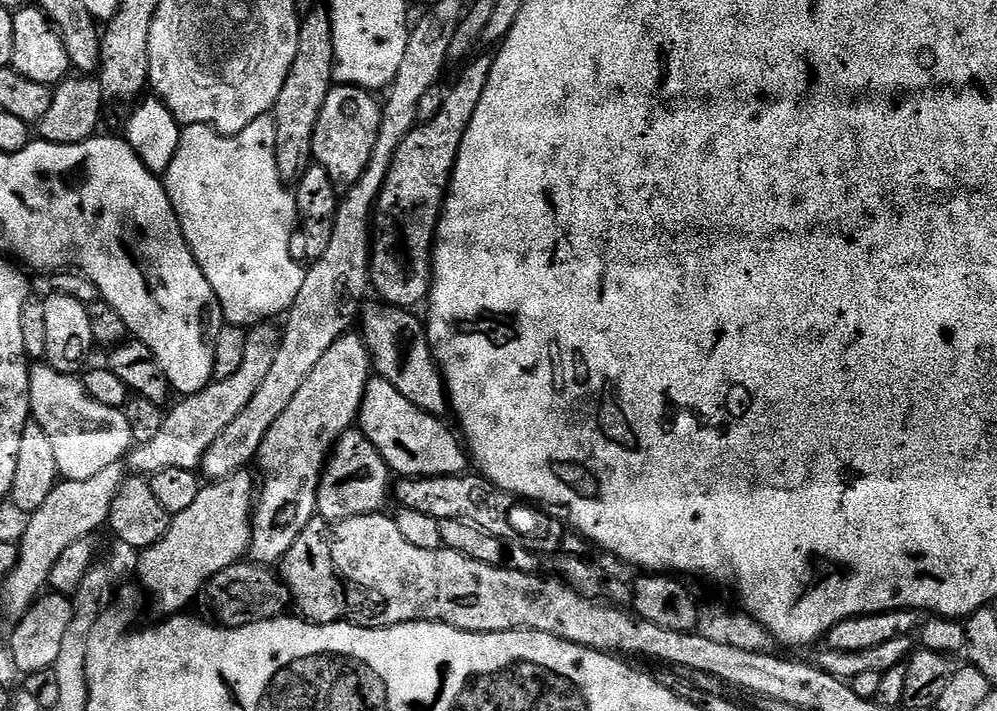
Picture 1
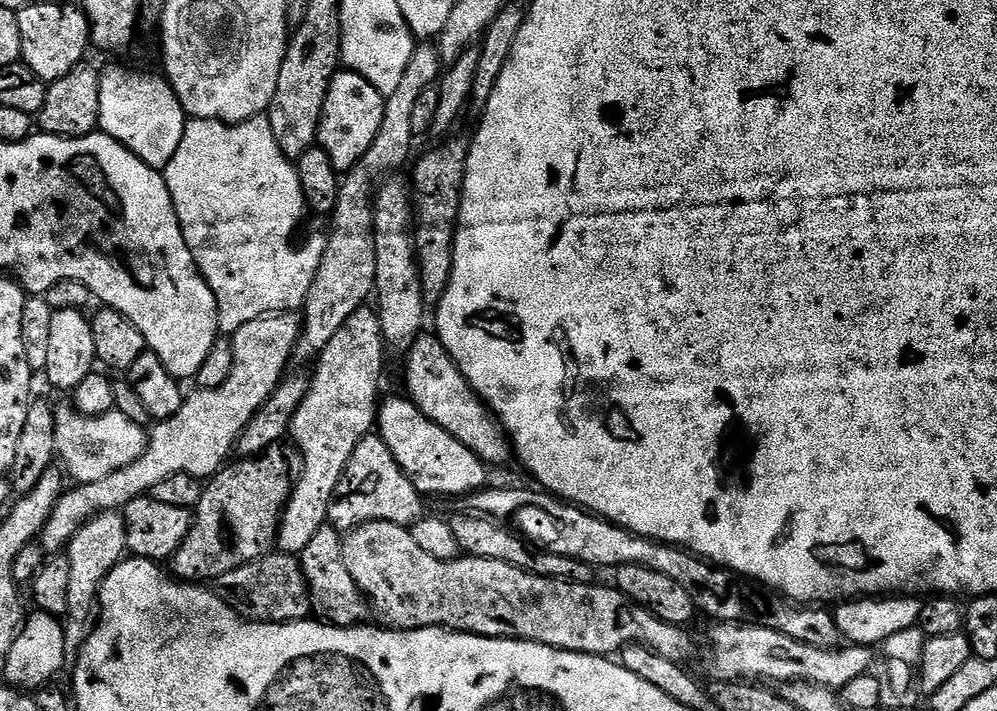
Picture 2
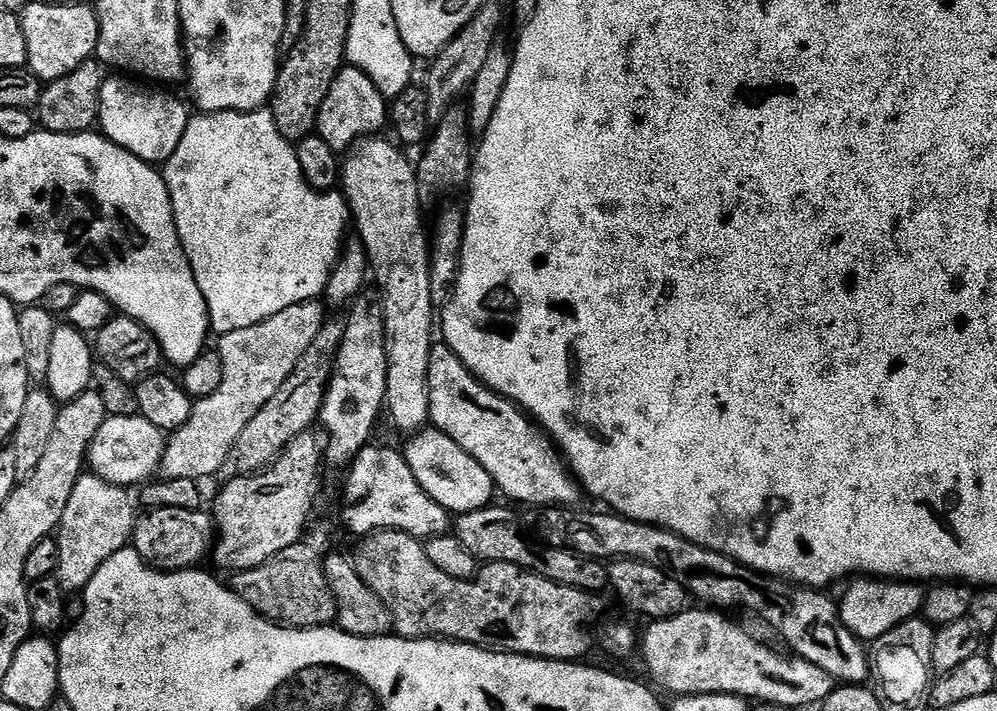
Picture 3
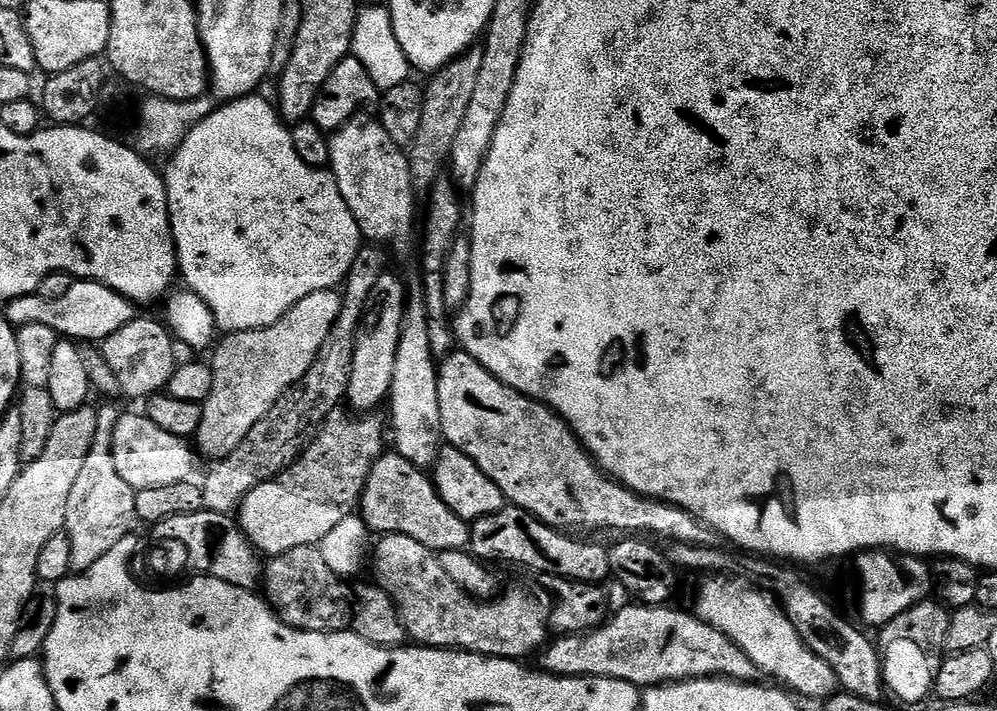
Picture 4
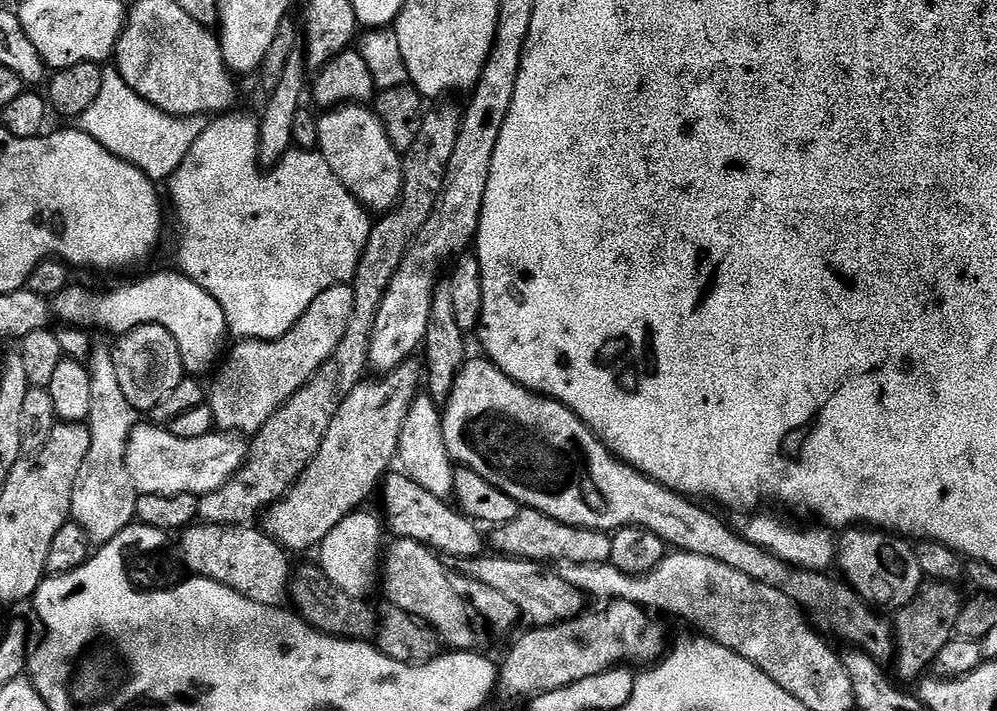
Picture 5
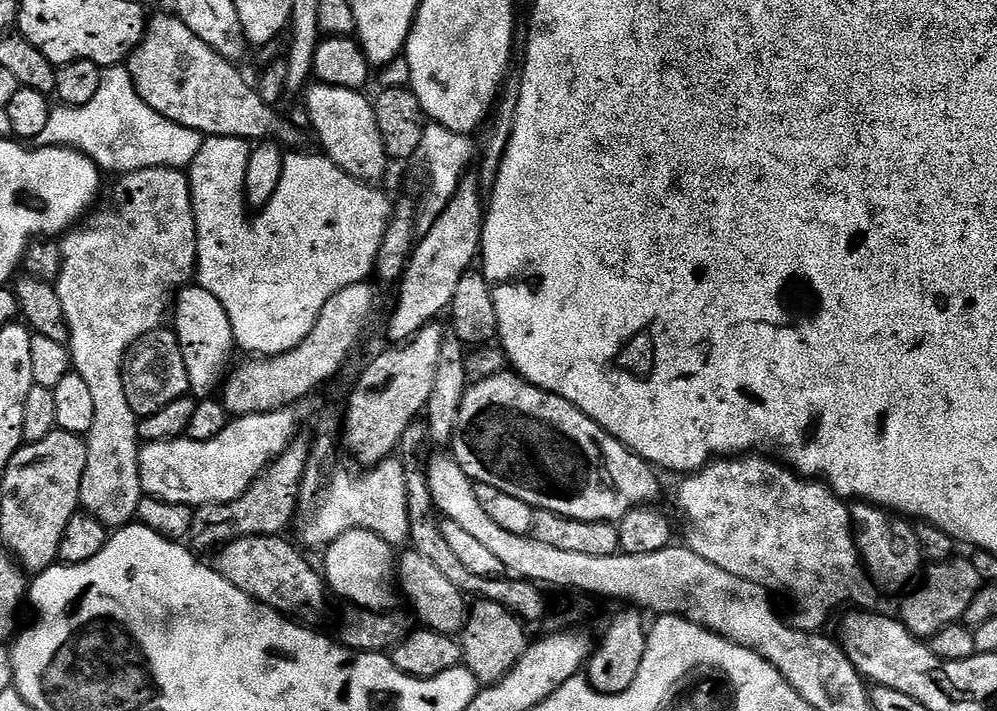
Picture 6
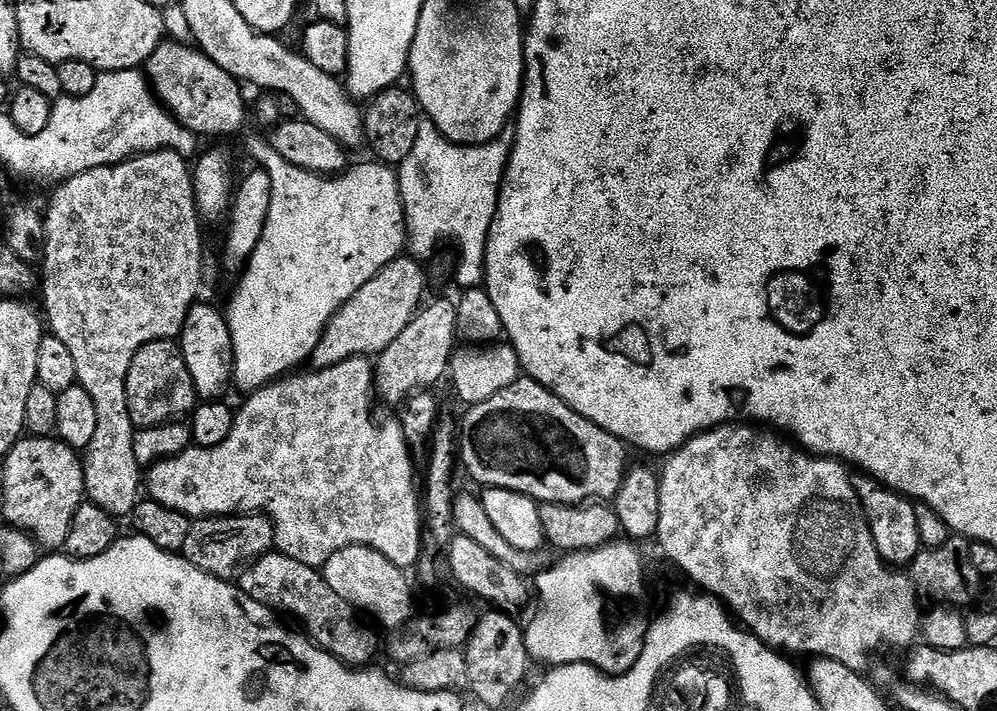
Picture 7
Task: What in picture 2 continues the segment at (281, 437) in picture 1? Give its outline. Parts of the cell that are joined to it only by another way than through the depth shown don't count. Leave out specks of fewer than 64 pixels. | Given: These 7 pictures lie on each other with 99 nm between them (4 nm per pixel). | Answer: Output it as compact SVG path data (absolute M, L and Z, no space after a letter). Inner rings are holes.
M365 306L354 310L354 314L350 314L350 318L346 318L346 322L342 322L342 330L338 330L338 334L334 334L334 338L330 340L324 351L320 353L318 359L315 361L314 367L316 367L316 373L311 373L308 381L308 393L302 402L302 406L298 406L290 429L290 440L296 443L296 448L300 451L301 458L304 459L304 473L301 474L300 480L298 476L298 479L295 481L292 494L289 496L283 512L280 513L280 526L276 529L275 547L279 551L288 553L289 556L299 557L300 553L306 550L306 546L310 546L310 542L314 539L314 534L318 534L318 530L322 530L328 524L328 511L330 510L332 495L342 478L342 474L346 470L346 462L350 462L350 454L354 454L354 446L358 446L358 442L362 442L365 436L373 431L374 425L377 423L378 399L376 400L376 395L380 392L380 375L384 372L384 348L386 349L386 341L377 309L372 306Z

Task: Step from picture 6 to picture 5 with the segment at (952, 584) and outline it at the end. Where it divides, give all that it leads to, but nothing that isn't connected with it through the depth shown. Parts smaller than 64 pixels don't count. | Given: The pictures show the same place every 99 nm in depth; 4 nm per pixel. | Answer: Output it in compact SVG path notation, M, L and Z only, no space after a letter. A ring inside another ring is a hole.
M932 582L909 602L905 608L895 613L894 648L900 652L900 668L910 675L920 678L925 675L924 667L935 665L938 650L946 646L956 636L956 623L962 607L961 589L951 584Z

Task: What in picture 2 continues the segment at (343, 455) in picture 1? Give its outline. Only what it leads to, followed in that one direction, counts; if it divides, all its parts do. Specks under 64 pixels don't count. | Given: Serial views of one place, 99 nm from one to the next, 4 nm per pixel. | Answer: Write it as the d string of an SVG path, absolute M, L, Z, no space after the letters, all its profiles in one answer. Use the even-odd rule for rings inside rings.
M369 434L362 442L358 442L358 446L354 446L354 454L350 454L350 462L346 462L346 470L332 495L328 524L341 534L370 522L410 526L425 511L423 502L422 493L400 469L386 442L379 435Z

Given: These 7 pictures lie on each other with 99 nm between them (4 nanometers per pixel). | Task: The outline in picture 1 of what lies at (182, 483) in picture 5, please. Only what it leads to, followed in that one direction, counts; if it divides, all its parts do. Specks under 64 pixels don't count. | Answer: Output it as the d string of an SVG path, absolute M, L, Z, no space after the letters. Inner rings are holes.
M47 362L31 365L31 419L46 430L58 461L58 470L65 480L94 478L106 466L121 463L134 447L130 422L119 408L102 406L84 393L84 385L75 375L54 370Z

